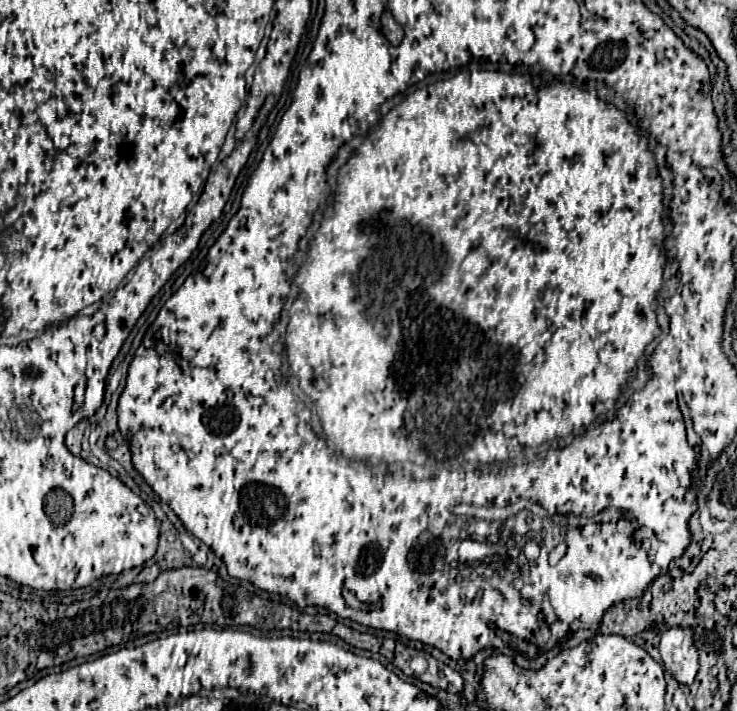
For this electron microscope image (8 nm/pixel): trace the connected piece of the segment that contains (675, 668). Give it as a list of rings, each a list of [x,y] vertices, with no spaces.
[[[672,627],[662,635],[660,655],[664,669],[680,683],[690,685],[698,671],[698,653],[694,649],[692,633],[682,627]]]

